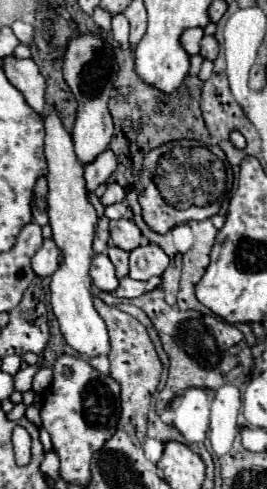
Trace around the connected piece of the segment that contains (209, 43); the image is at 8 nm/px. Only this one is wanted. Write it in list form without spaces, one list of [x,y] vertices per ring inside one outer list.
[[[204,36],[200,42],[200,56],[206,60],[216,60],[218,56],[218,42],[214,36]]]

